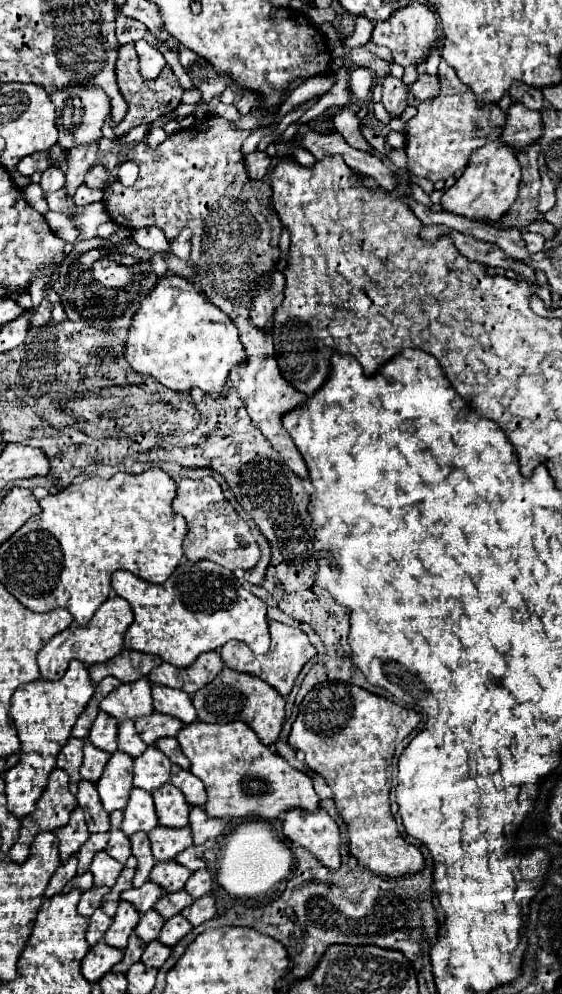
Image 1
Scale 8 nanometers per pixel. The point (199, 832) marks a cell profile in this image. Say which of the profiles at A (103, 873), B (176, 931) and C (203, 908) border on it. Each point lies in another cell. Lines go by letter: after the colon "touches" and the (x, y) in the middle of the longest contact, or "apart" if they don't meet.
A: apart
B: apart
C: apart

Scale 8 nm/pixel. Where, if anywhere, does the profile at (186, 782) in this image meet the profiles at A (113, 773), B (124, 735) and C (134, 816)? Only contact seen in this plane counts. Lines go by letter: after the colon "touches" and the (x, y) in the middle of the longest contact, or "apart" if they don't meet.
A: apart
B: apart
C: apart

